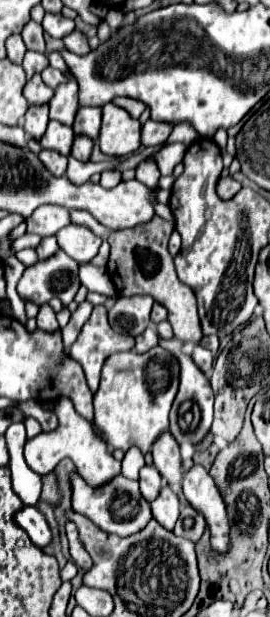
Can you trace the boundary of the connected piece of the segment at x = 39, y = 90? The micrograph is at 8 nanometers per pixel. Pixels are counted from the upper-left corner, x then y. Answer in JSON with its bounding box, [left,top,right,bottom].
[23,75,53,105]

